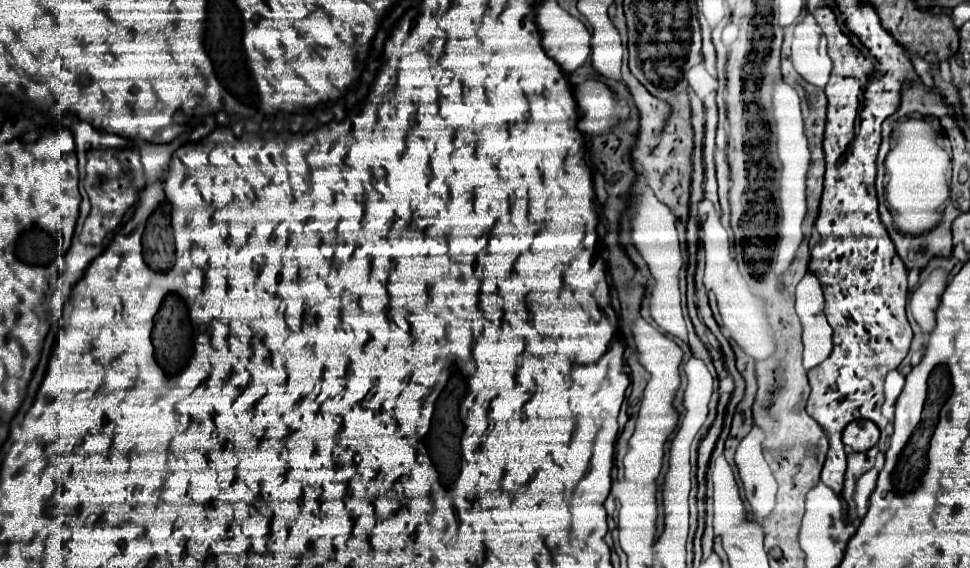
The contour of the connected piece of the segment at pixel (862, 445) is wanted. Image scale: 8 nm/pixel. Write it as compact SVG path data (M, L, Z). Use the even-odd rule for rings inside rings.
M852 420L842 434L842 442L854 452L864 452L876 446L878 438L880 438L880 430L872 420Z

